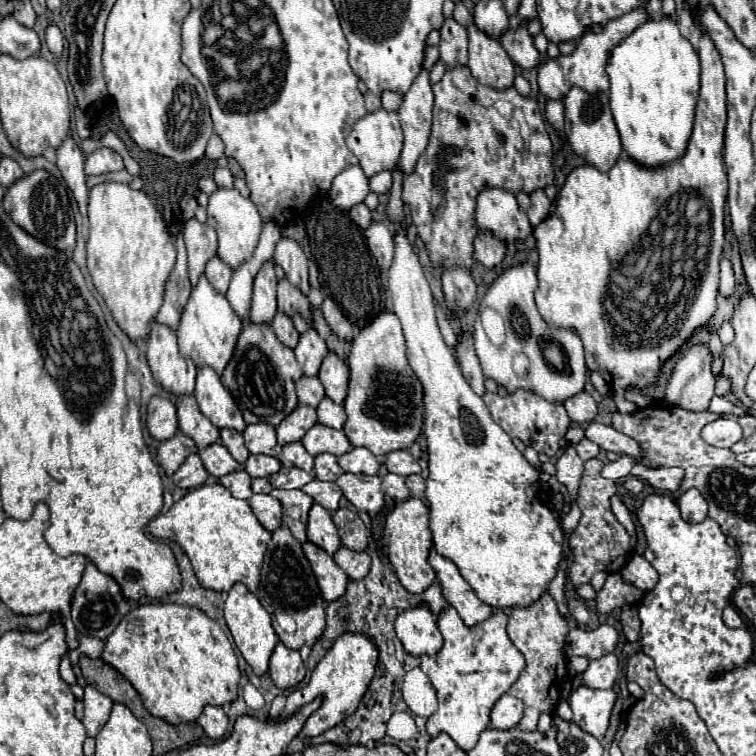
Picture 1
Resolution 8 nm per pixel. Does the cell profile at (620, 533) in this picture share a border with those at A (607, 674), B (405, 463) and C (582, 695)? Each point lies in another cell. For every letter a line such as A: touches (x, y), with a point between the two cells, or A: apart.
A: apart
B: apart
C: apart

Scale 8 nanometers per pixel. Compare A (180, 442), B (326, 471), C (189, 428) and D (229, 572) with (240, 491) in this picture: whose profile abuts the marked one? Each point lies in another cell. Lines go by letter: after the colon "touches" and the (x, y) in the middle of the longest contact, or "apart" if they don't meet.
A: apart
B: apart
C: apart
D: touches (230, 492)

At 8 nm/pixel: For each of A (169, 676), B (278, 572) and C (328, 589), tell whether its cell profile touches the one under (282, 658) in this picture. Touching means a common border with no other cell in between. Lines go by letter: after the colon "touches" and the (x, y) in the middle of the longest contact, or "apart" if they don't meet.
A: apart
B: touches (288, 646)
C: apart

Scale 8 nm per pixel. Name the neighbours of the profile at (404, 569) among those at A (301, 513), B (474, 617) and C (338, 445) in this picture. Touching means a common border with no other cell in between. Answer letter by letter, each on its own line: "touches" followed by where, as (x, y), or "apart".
A: apart
B: touches (431, 565)
C: apart

